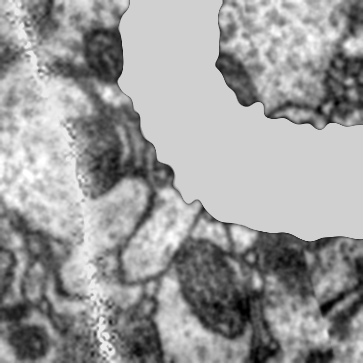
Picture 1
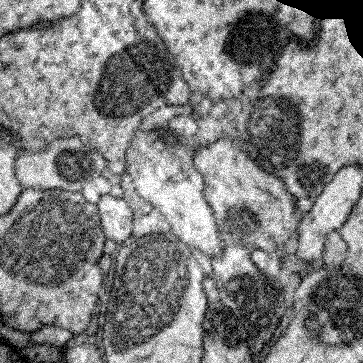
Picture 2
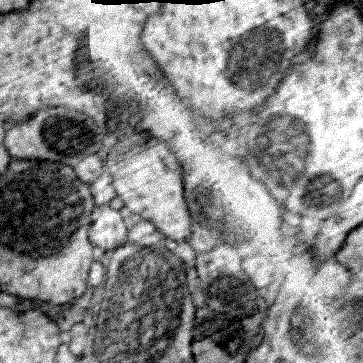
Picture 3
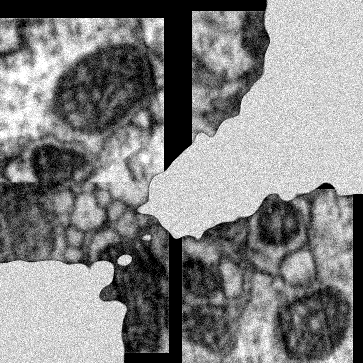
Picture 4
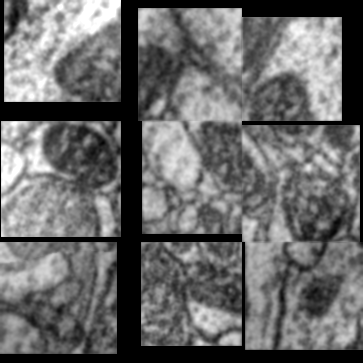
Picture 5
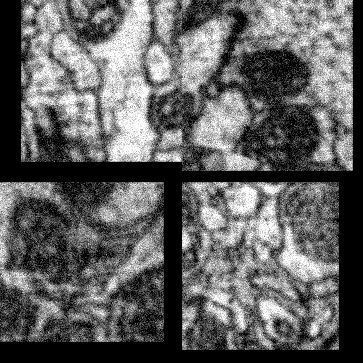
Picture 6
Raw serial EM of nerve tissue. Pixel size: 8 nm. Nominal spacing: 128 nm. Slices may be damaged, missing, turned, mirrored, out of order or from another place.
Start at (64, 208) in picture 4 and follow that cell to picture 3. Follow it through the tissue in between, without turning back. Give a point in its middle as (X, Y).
(88, 171)

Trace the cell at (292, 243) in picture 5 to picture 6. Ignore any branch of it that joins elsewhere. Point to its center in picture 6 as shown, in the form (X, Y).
(84, 71)

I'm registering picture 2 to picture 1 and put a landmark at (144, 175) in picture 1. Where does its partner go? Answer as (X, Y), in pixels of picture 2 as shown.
(218, 165)

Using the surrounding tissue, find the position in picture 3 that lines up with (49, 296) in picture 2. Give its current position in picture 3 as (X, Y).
(44, 268)

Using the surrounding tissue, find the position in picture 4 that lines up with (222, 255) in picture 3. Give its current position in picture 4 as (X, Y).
(204, 260)

